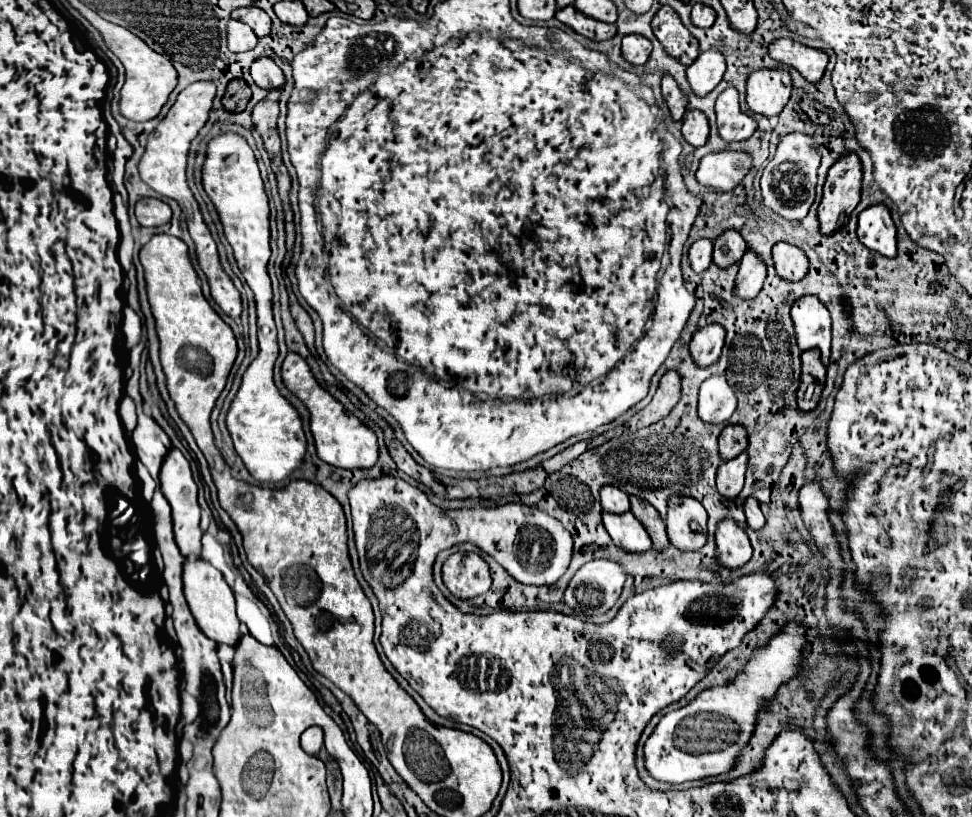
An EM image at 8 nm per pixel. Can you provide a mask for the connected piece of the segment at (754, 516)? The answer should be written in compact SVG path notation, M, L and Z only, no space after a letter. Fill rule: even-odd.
M750 495L746 501L744 501L744 513L746 513L746 519L748 519L748 527L758 531L764 527L764 513L760 509L760 503L754 495Z

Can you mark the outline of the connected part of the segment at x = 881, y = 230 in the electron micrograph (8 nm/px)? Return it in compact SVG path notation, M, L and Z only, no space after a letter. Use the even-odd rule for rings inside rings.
M872 205L860 213L858 239L884 257L896 257L896 225L886 205Z

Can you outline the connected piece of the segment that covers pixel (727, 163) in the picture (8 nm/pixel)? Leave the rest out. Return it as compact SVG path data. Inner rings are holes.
M716 151L700 159L696 179L718 191L732 191L750 169L752 157L746 151Z

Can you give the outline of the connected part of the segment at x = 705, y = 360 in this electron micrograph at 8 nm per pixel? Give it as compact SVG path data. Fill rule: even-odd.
M710 323L698 329L690 341L690 353L694 363L700 367L708 367L710 363L716 363L724 347L724 335L726 331L718 323Z

